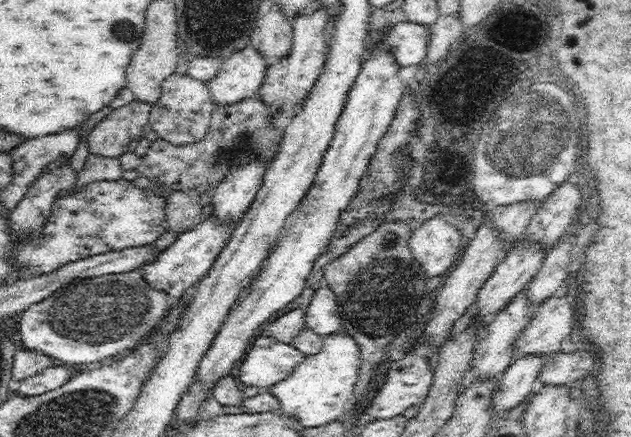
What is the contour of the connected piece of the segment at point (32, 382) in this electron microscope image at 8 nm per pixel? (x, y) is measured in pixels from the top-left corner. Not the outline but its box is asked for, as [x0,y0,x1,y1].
[17,362,73,396]

